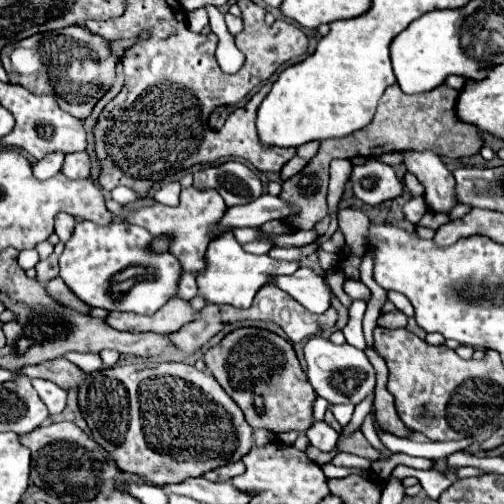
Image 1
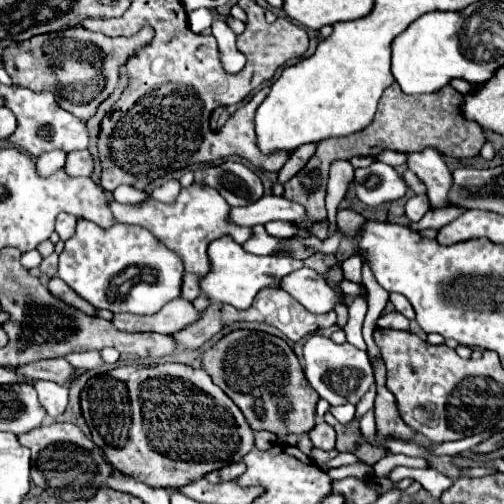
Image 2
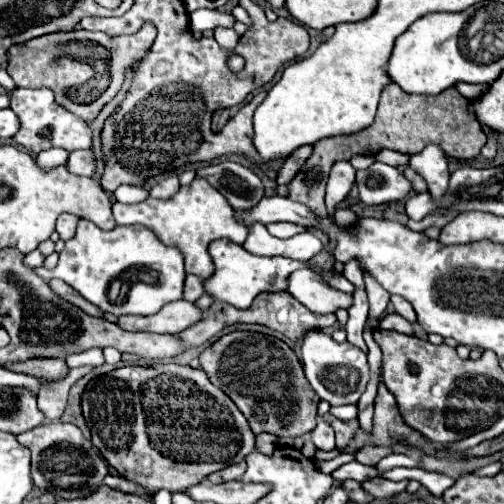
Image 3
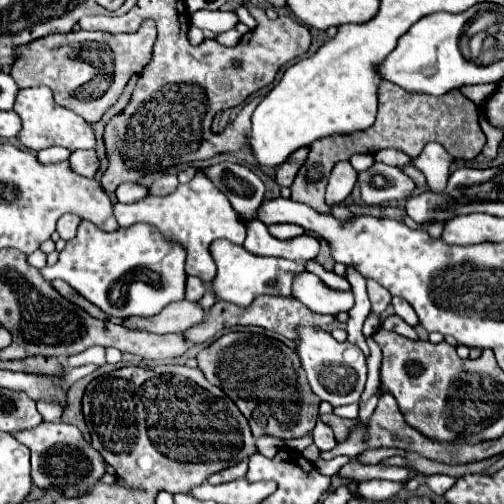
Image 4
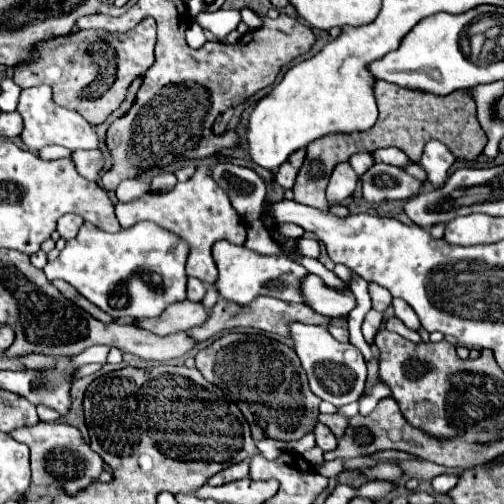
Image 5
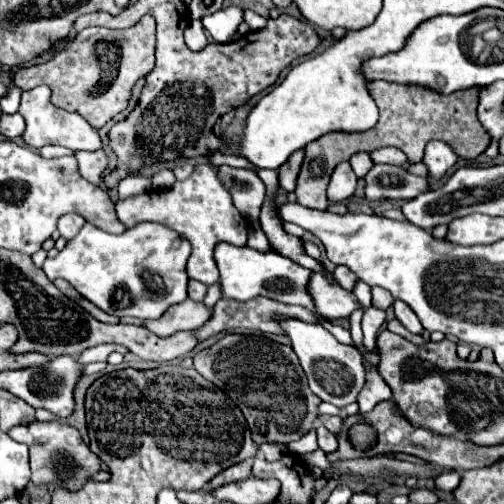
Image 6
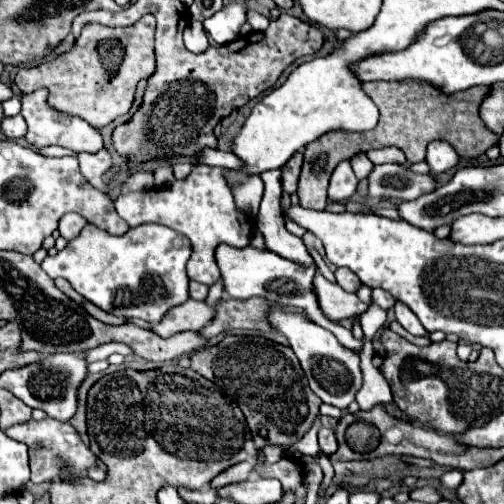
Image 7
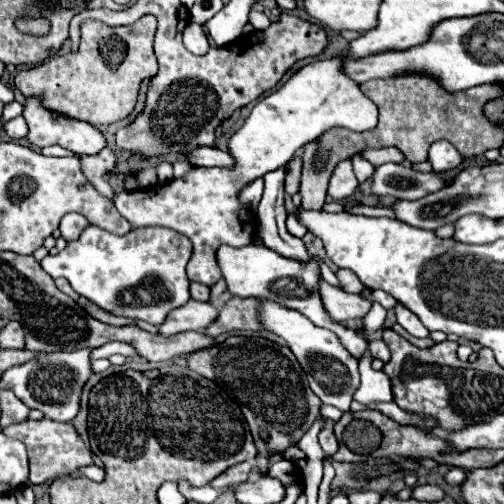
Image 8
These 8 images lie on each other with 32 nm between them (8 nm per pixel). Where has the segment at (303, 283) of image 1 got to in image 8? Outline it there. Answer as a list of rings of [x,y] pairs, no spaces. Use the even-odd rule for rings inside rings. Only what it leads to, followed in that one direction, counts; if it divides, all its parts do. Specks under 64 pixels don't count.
[[[324,278],[318,280],[318,286],[320,286],[320,298],[322,298],[322,304],[324,304],[324,310],[336,322],[360,320],[362,316],[366,316],[366,312],[372,306],[370,300],[364,300],[358,294],[344,292],[338,286],[328,284]]]

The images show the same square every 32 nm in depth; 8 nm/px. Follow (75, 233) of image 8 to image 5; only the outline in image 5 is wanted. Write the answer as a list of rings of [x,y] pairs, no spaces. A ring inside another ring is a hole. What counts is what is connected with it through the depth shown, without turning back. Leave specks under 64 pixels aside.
[[[64,214],[60,220],[58,220],[58,232],[64,240],[72,240],[76,234],[78,234],[78,228],[82,226],[82,218],[78,214]]]

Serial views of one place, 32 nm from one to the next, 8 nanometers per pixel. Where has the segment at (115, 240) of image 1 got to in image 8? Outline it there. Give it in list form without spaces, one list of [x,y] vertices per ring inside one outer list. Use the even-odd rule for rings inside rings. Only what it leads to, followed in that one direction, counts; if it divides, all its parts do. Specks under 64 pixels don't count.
[[[88,226],[78,240],[56,256],[46,256],[40,266],[52,278],[66,278],[70,286],[96,306],[110,314],[162,324],[170,310],[190,300],[186,264],[192,254],[192,242],[164,226],[134,228],[124,236],[110,234],[98,226]]]

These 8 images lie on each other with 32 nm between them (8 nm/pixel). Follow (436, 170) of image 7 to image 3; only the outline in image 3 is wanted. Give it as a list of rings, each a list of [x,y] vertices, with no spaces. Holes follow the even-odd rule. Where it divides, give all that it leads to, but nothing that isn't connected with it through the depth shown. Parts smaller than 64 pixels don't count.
[[[432,144],[432,146],[426,146],[422,152],[412,154],[408,166],[426,180],[430,196],[434,200],[442,200],[450,182],[446,154]]]

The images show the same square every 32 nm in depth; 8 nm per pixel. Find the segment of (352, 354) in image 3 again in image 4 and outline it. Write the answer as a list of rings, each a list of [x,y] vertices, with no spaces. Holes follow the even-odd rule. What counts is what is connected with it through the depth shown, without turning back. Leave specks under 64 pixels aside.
[[[300,328],[298,332],[298,356],[302,368],[308,374],[308,382],[320,400],[330,402],[332,406],[344,406],[348,402],[358,402],[366,384],[366,356],[364,352],[350,342],[336,342],[326,330],[320,328]]]

